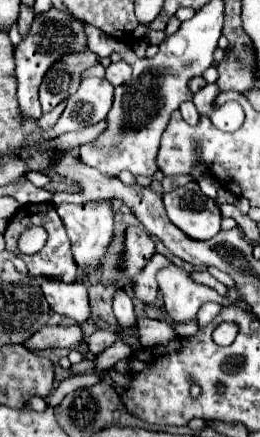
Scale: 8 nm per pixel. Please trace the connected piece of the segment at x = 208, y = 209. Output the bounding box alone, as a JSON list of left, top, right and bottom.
[164,181,220,241]

